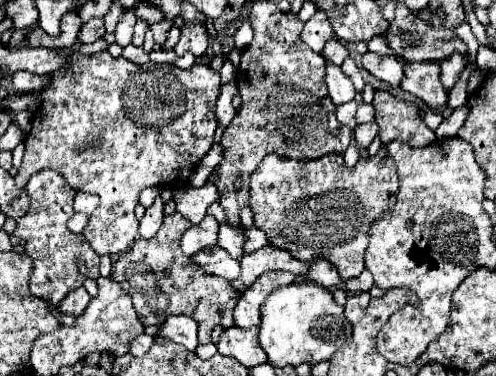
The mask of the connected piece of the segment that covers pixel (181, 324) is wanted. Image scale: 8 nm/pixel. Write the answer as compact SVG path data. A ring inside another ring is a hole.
M170 316L158 326L156 340L158 338L170 338L172 342L178 342L184 348L188 348L190 352L194 352L194 348L198 346L196 334L198 334L198 324L192 318Z

